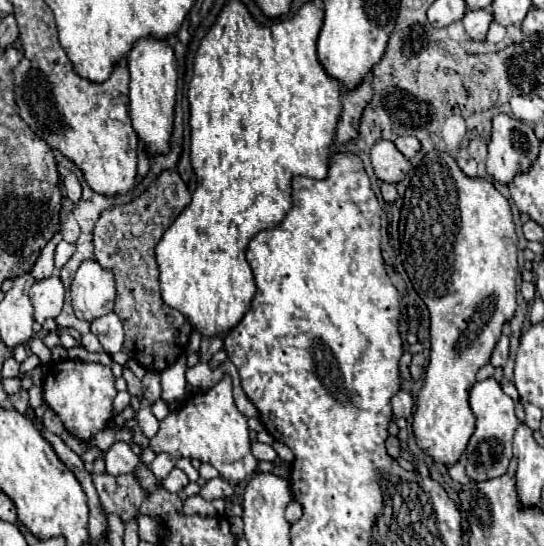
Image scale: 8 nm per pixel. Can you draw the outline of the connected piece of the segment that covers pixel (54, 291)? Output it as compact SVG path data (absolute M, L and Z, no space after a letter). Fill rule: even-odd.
M49 276L49 278L37 280L29 290L29 298L33 302L33 308L35 308L33 316L37 322L43 322L47 318L57 318L65 298L65 288L61 278Z

